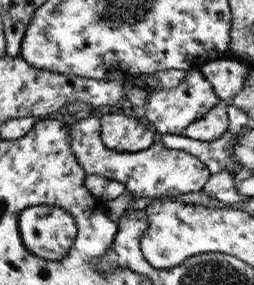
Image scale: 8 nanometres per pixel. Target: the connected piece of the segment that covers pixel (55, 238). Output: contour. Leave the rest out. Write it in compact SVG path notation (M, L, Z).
M29 206L19 215L19 235L26 250L41 259L62 261L78 238L73 215L55 206Z

